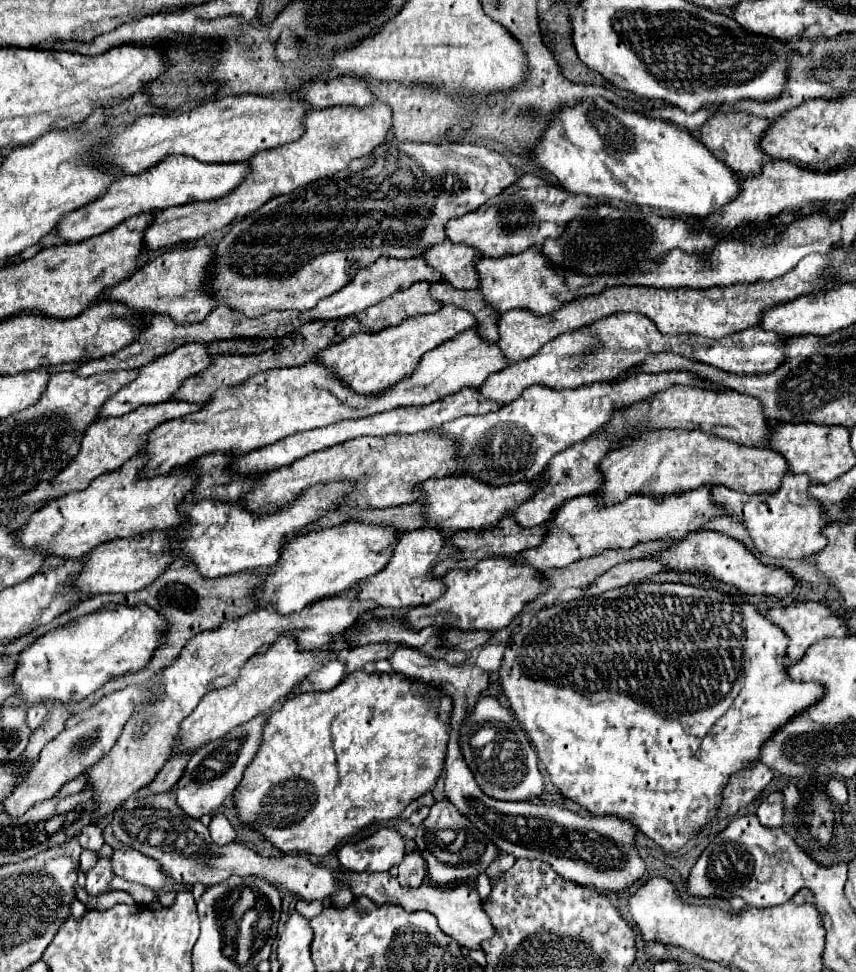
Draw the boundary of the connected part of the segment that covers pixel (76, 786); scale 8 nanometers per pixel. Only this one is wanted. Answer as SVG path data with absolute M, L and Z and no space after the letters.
M81 775L81 777L77 777L77 779L73 779L73 781L69 781L61 791L59 791L59 795L57 795L57 799L59 797L65 797L65 795L73 795L73 793L79 793L79 791L83 791L83 787L85 787L85 777Z

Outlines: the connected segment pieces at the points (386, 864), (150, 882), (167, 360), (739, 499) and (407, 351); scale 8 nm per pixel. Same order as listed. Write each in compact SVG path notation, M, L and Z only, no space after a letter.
M383 827L371 837L357 843L347 843L339 849L337 857L345 871L353 873L379 873L399 865L405 855L405 839L395 827Z
M121 847L121 849L113 851L111 867L113 867L115 875L125 877L127 881L147 885L153 891L161 891L165 885L165 879L167 879L167 875L159 869L159 863L155 863L153 859L141 855L139 851L133 851L129 847Z
M187 343L187 345L181 345L179 349L175 349L173 353L169 355L163 355L155 361L151 361L149 365L141 367L139 369L139 377L129 383L127 387L123 387L121 391L117 391L101 409L99 417L119 417L119 415L125 415L129 411L135 411L137 407L141 405L157 405L157 403L165 403L169 401L177 387L189 379L191 375L199 375L205 367L211 367L211 353L209 353L209 345L205 343Z
M787 473L781 489L771 495L747 495L723 485L713 487L711 493L715 501L725 507L727 515L745 523L757 551L775 559L805 559L819 553L827 543L823 535L827 519L821 503L809 495L809 487L811 483L807 475Z
M441 307L437 313L415 315L377 333L351 335L349 339L343 339L341 343L319 351L315 355L315 363L327 367L335 379L351 387L355 393L377 393L385 387L395 385L399 379L409 377L427 351L435 349L447 339L453 339L457 333L469 327L475 327L473 315L469 315L469 311L461 311L461 307Z

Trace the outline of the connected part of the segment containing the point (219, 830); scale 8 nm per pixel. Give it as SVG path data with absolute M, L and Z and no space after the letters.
M223 813L213 815L213 819L209 823L209 831L211 831L211 837L217 845L227 845L227 843L235 841L235 829Z

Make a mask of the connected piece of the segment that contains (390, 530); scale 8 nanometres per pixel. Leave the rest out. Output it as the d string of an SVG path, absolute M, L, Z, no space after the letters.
M347 521L347 523L335 525L335 527L323 527L319 531L311 531L307 535L295 537L291 543L287 543L283 547L281 559L275 565L275 573L271 573L267 577L263 589L257 593L259 607L273 605L279 613L287 615L287 613L301 611L303 607L307 607L309 603L315 603L319 599L339 595L345 589L361 583L363 579L375 575L377 571L381 571L381 567L385 567L385 563L389 563L389 555L393 555L393 543L397 543L399 537L401 537L401 533L393 525L371 525L371 523L361 523L361 521Z

